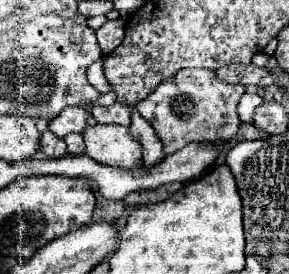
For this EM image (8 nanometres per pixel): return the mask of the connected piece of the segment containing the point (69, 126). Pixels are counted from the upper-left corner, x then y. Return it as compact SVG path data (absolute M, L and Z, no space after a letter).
M68 106L64 108L64 112L60 112L58 118L54 118L48 124L48 130L54 132L58 138L64 138L70 132L82 132L86 126L96 124L96 120L92 118L92 114L82 106Z

